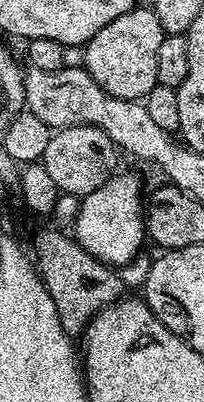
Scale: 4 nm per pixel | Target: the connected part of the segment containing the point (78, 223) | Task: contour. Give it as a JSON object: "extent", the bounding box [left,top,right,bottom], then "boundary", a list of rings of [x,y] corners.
{"extent":[72,173,144,267],"boundary":[[[120,173],[110,176],[102,186],[81,198],[81,205],[72,226],[72,236],[80,243],[80,247],[84,247],[88,255],[100,259],[111,267],[126,266],[144,249],[142,247],[142,241],[144,242],[144,189],[142,193],[142,185],[138,182],[136,174]]]}

